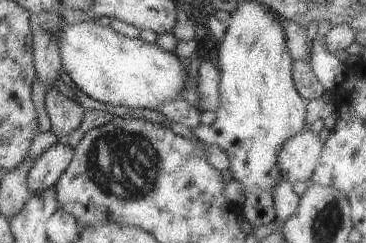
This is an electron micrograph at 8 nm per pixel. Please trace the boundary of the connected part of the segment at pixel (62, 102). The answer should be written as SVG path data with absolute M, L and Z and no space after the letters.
M56 86L47 89L45 105L51 121L51 131L60 141L65 140L83 121L85 109L61 93Z

